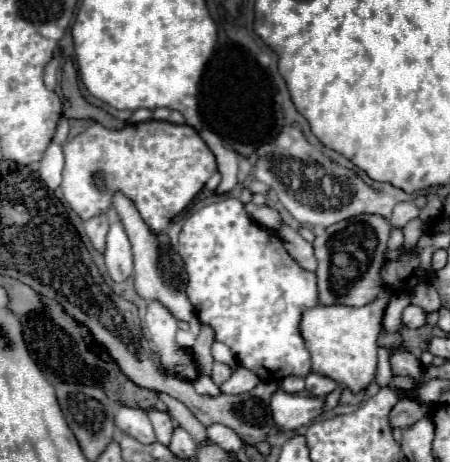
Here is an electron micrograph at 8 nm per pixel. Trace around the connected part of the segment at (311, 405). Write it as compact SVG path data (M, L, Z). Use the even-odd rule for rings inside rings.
M278 381L272 411L278 429L296 431L298 427L312 423L316 417L324 413L324 399L314 395L290 395L282 389Z

